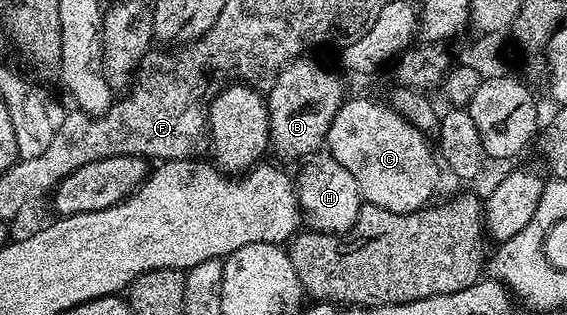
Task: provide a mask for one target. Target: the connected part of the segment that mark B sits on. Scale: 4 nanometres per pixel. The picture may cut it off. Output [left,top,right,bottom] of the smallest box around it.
[266,59,345,157]

